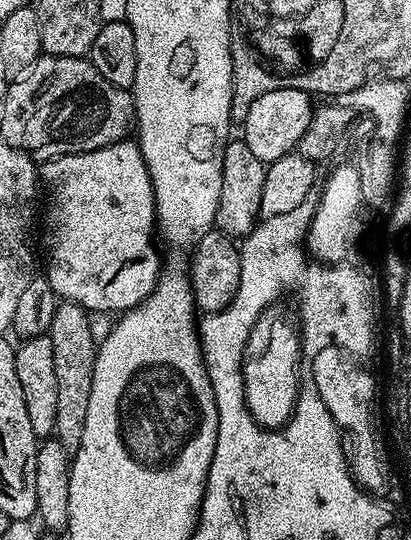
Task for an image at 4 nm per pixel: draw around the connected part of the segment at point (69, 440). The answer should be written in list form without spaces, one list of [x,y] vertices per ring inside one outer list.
[[[57,303],[52,329],[46,334],[54,346],[54,375],[58,381],[58,418],[55,439],[66,446],[69,454],[74,454],[82,446],[82,430],[86,430],[86,413],[90,407],[90,382],[94,376],[94,358],[98,347],[97,337],[90,334],[89,313],[80,304]]]

